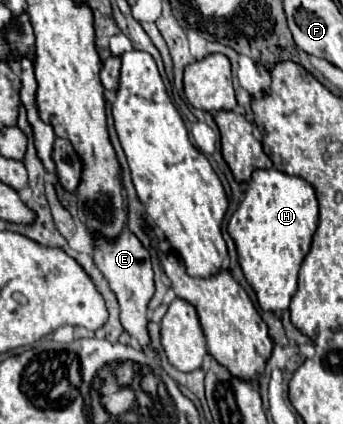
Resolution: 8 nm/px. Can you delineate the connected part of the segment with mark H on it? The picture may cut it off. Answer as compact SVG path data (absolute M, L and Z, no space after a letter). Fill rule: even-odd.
M275 167L257 169L253 173L245 197L227 225L227 233L235 241L239 265L263 311L279 313L289 307L289 301L297 291L301 261L309 253L317 229L317 219L317 197L305 179L281 173Z

